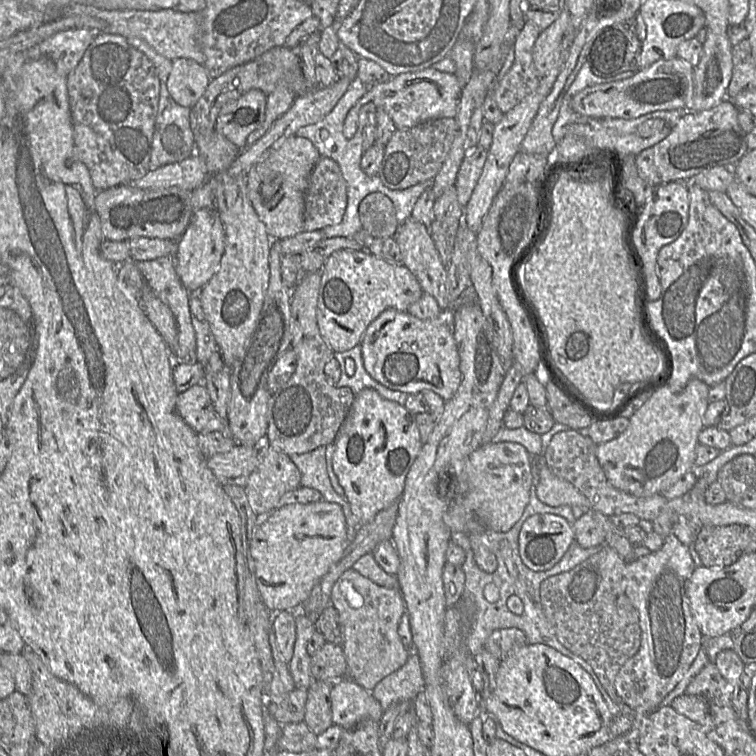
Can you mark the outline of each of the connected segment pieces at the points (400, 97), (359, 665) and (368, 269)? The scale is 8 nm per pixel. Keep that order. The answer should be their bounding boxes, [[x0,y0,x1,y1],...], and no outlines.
[[357,67,461,130],[330,567,410,691],[317,250,424,353]]

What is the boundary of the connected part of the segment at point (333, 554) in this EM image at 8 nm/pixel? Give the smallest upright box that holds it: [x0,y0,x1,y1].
[249,500,348,612]

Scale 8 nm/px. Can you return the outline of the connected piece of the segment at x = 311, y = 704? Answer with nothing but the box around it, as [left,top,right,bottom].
[303,681,333,735]

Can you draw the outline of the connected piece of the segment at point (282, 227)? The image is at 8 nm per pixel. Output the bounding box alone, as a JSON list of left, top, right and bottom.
[246,134,319,241]

